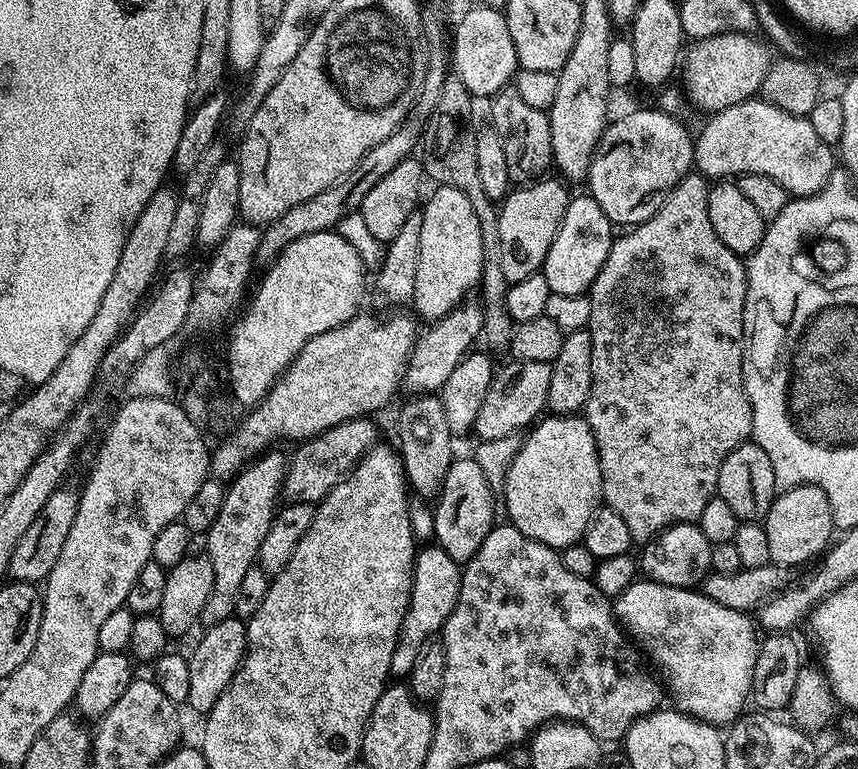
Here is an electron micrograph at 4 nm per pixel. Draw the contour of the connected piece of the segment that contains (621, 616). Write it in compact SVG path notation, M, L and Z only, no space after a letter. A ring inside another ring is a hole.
M638 578L633 584L626 586L626 590L622 590L622 594L615 596L614 615L621 629L635 641L639 651L651 661L654 668L654 663L656 663L657 669L655 668L655 671L658 673L667 695L668 692L672 695L671 707L675 709L675 711L689 713L698 720L705 720L707 724L717 726L731 725L733 721L737 719L738 713L741 711L739 708L743 706L744 700L746 704L752 690L752 675L754 674L754 662L756 661L756 649L758 647L758 635L756 636L756 632L758 633L757 627L754 624L752 626L748 622L749 617L745 615L745 613L739 612L738 610L730 610L726 606L718 606L718 602L710 602L710 598L706 598L704 593L699 590L679 588L678 586L666 586L665 584L659 584L647 578Z

